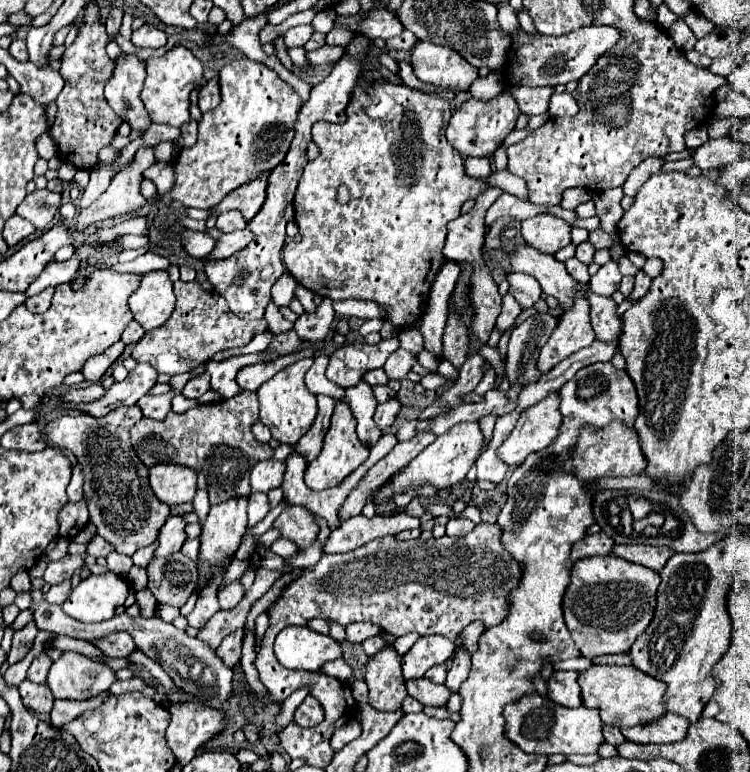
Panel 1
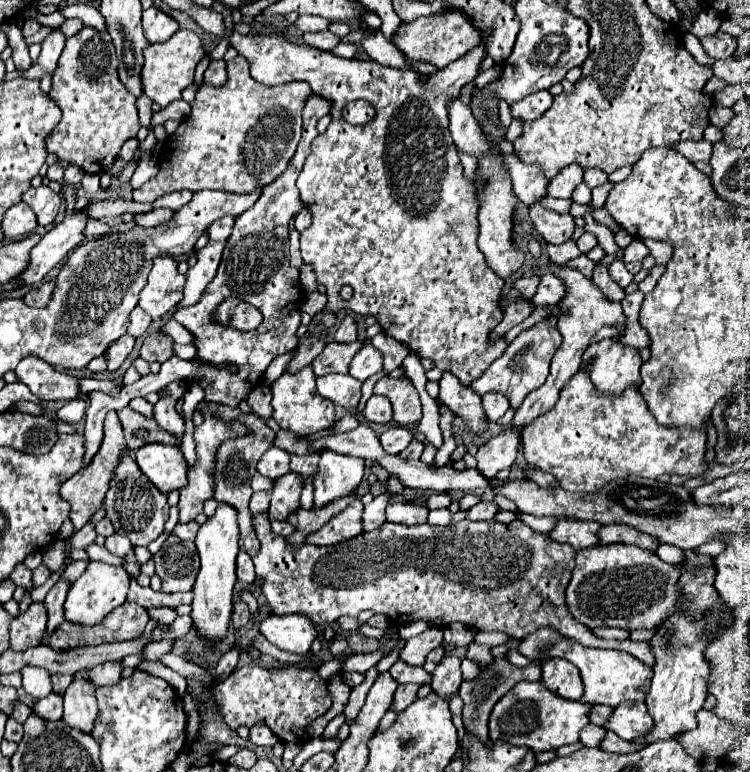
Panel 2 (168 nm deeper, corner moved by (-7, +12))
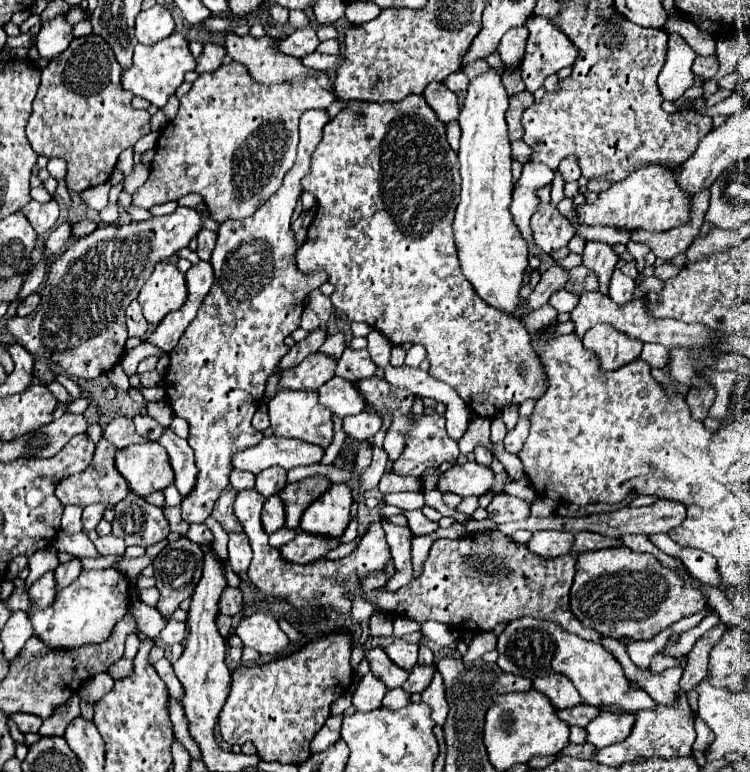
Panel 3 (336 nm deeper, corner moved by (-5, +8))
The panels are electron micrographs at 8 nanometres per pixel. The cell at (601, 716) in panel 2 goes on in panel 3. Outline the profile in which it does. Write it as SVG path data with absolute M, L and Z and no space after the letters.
M578 704L578 706L572 706L572 708L566 708L566 710L558 710L558 716L568 724L568 726L580 726L580 728L586 728L590 720L594 720L602 710L600 708L594 708L594 706L588 706L588 704Z

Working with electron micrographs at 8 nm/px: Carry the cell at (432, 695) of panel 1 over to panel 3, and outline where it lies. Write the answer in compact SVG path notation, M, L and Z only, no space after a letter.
M372 648L368 652L368 660L374 676L378 676L388 688L398 688L408 680L408 670L398 668L382 648Z

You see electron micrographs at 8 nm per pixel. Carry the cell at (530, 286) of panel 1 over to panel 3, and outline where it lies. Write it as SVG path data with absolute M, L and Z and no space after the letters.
M562 288L562 290L554 292L554 296L550 296L548 304L550 304L552 308L556 308L558 312L572 312L572 308L578 304L578 296L576 296L576 294L570 294L570 292L566 292L566 290Z

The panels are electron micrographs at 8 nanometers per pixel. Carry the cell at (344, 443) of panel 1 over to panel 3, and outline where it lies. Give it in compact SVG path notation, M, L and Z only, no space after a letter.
M332 484L304 510L300 530L326 536L342 536L350 522L352 502L354 498L346 484Z

